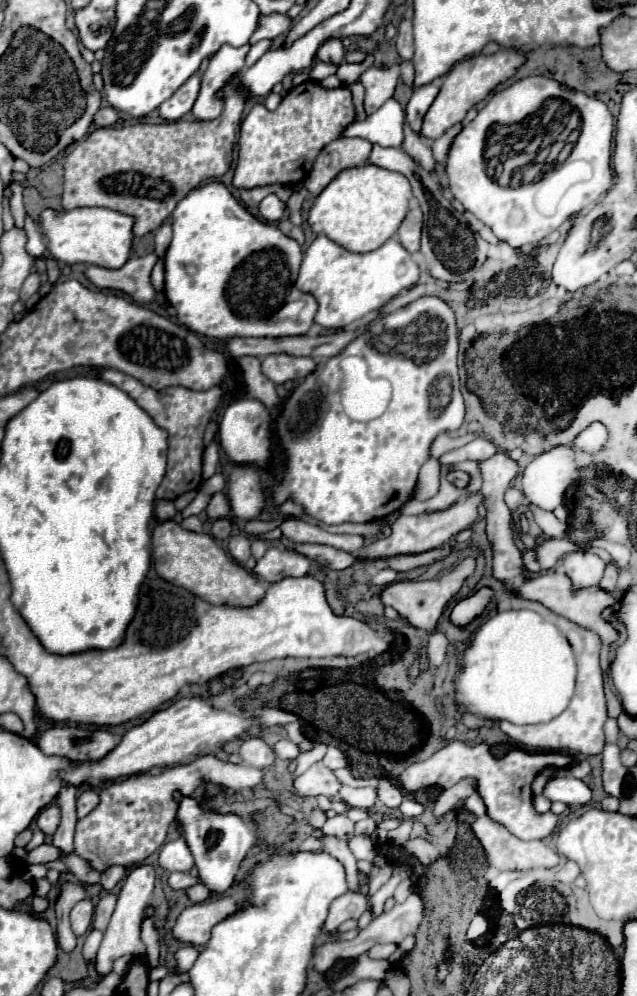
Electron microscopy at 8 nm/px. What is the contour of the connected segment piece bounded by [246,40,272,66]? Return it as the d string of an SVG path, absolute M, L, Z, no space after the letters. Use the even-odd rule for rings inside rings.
M260 40L260 42L256 42L256 44L250 48L248 56L246 56L246 66L252 66L270 46L272 46L272 40Z

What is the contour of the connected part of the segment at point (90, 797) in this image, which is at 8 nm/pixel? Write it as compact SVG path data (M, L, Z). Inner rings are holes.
M86 790L78 798L78 818L88 816L100 804L100 796L96 790Z

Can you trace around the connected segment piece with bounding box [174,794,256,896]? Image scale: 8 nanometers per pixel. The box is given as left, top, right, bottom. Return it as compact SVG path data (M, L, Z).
M174 794L174 800L178 802L178 812L174 822L178 826L180 836L186 840L194 856L194 864L200 872L200 878L216 896L222 896L222 892L226 892L232 886L246 852L254 846L256 834L246 824L246 820L238 814L232 812L220 814L216 810L208 810L208 806L202 800L192 796Z

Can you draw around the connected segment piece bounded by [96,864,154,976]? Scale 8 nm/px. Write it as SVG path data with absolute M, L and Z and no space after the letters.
M140 864L140 866L134 866L132 870L128 870L128 874L124 878L124 884L122 884L122 890L118 894L118 902L116 902L112 920L110 920L106 932L104 932L104 940L102 940L100 950L96 954L96 972L100 976L110 974L114 960L120 958L120 956L126 956L126 954L138 956L140 954L140 956L146 958L146 946L140 940L140 922L142 922L144 908L150 904L152 888L154 888L154 868L152 866Z

